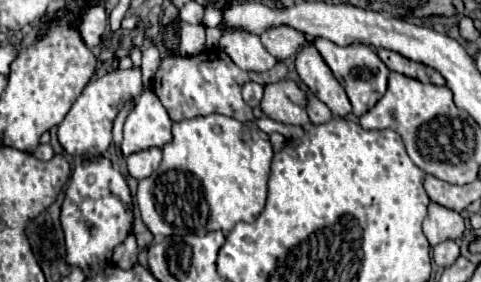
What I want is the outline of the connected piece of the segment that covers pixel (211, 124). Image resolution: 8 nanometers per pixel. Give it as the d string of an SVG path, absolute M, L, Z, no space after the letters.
M210 114L210 116L196 116L194 120L182 120L182 122L174 122L174 128L172 128L172 142L164 146L164 160L158 168L158 172L154 172L154 176L148 176L144 178L140 184L138 184L138 208L140 208L140 214L142 214L142 220L144 224L148 226L148 230L154 234L154 236L172 236L172 234L178 234L178 236L186 236L186 232L190 234L198 234L198 236L204 236L206 232L212 232L212 230L222 230L222 232L230 232L234 228L236 222L254 222L260 212L264 210L264 204L266 204L266 194L268 194L268 178L270 178L270 162L272 162L272 146L270 146L270 138L268 134L264 134L256 122L238 122L234 118L228 118L228 116L222 116L222 114Z

